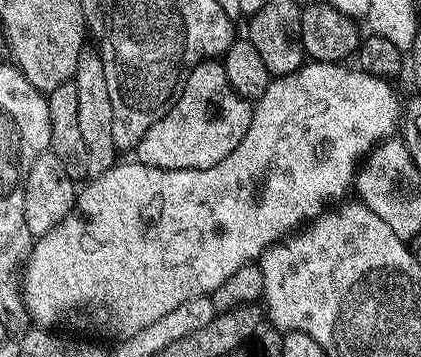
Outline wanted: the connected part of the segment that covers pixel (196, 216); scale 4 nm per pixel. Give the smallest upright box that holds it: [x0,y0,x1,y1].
[21,61,401,340]

